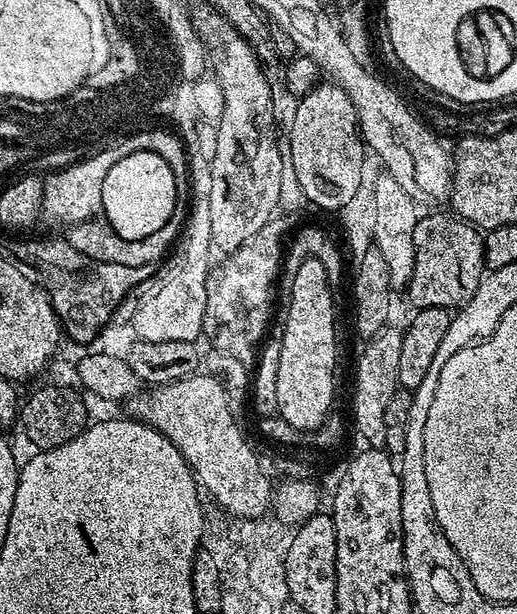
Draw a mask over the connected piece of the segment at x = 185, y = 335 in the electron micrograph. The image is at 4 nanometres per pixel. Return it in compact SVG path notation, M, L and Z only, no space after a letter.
M183 227L180 237L181 248L182 257L179 260L167 259L150 277L141 293L143 296L139 300L137 298L134 304L132 327L134 326L135 337L138 340L188 342L197 341L203 335L204 306L208 298L206 283L212 271L212 263L210 264L212 241L209 227Z

